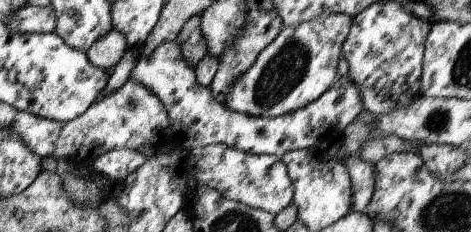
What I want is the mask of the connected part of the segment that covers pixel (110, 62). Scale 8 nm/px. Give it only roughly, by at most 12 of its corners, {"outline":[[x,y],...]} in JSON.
{"outline":[[111,30],[87,49],[97,67],[114,70],[128,48]]}

